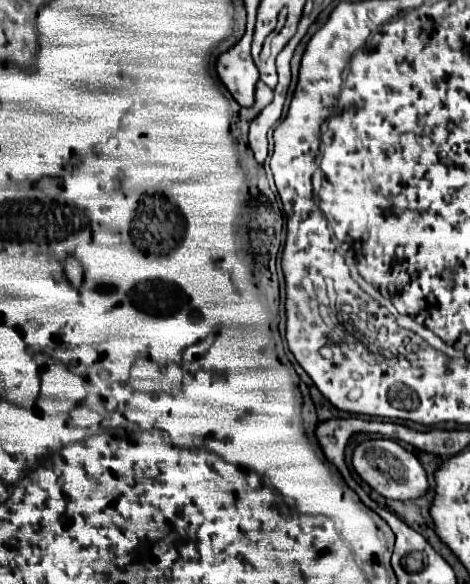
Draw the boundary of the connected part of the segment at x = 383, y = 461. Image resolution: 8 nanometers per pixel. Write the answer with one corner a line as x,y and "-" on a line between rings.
370,438
360,442
352,454
352,466
370,488
390,500
414,500
428,490
426,472
418,458
392,438

